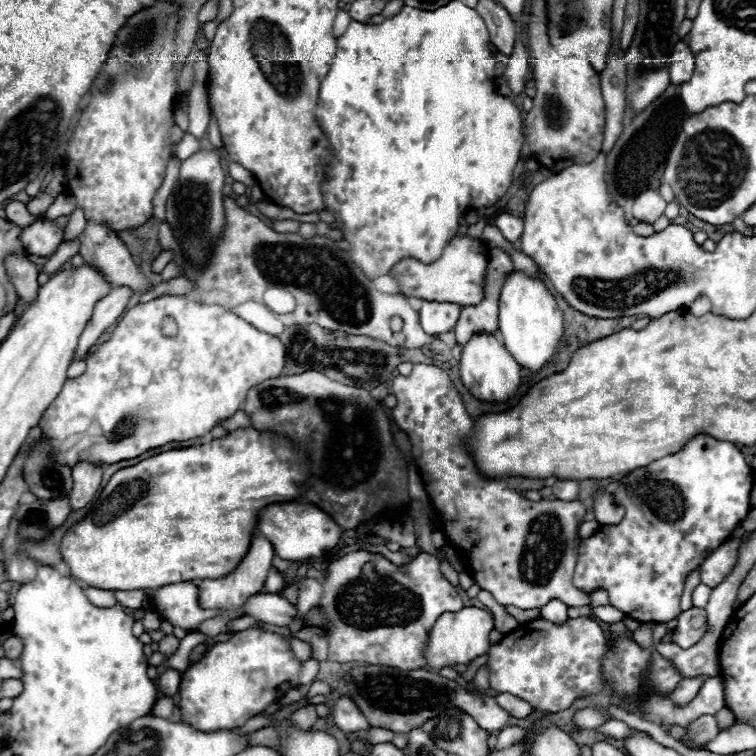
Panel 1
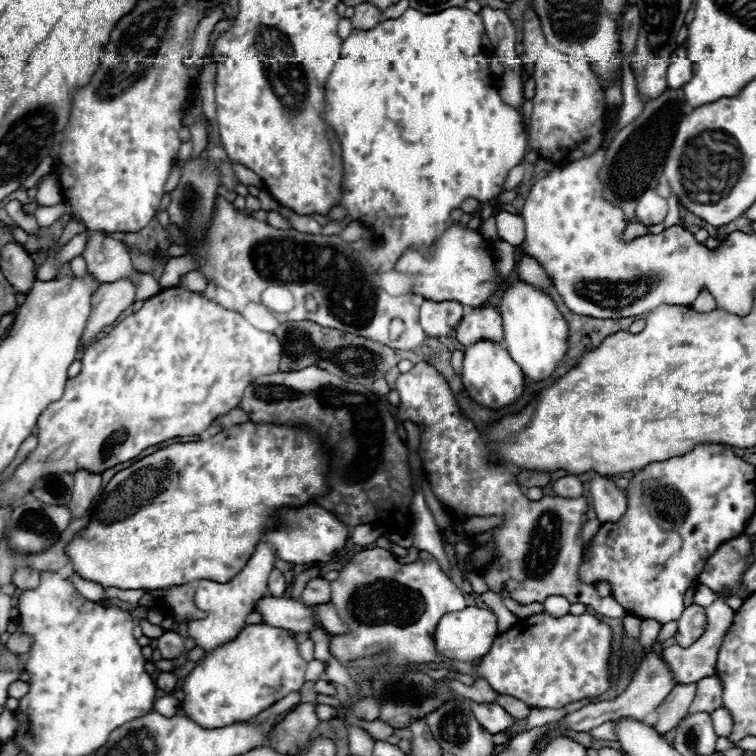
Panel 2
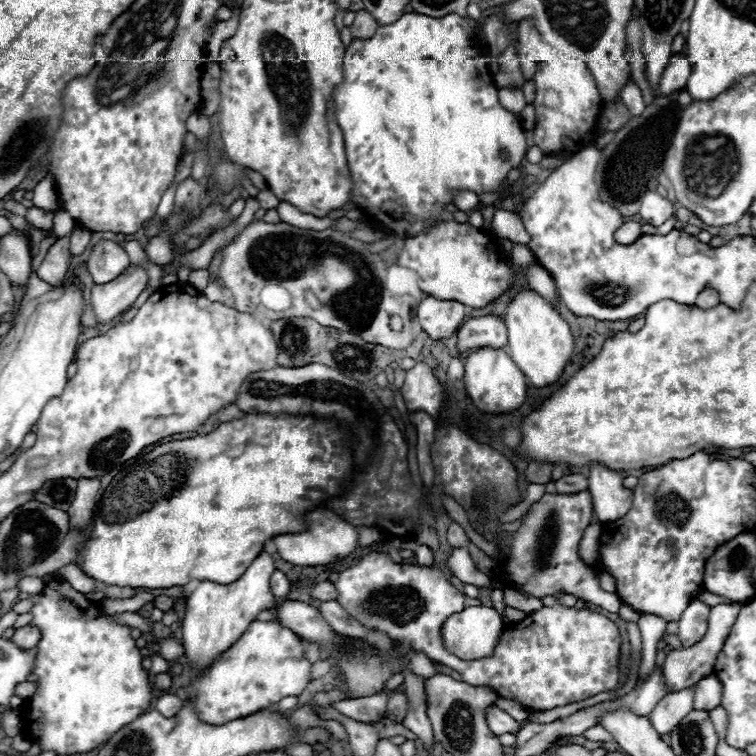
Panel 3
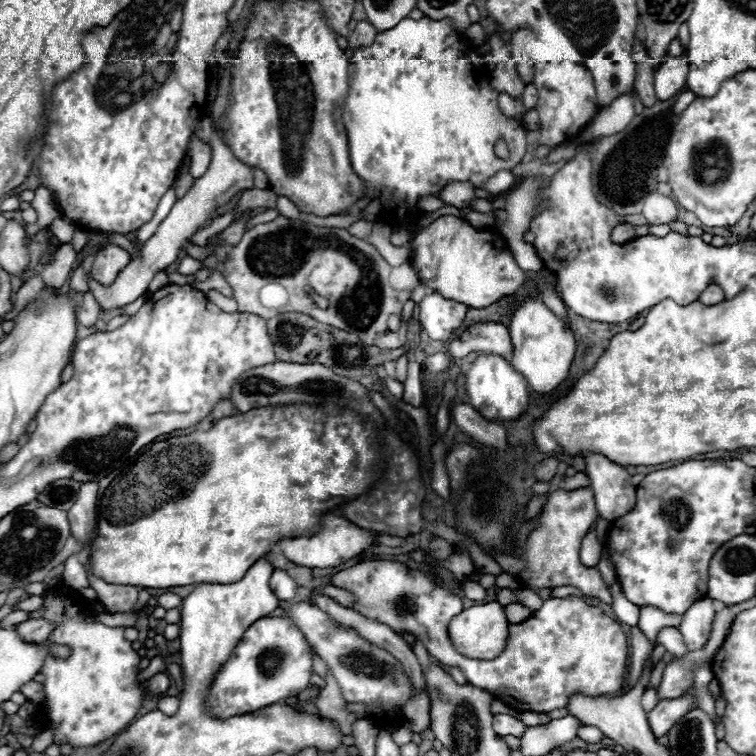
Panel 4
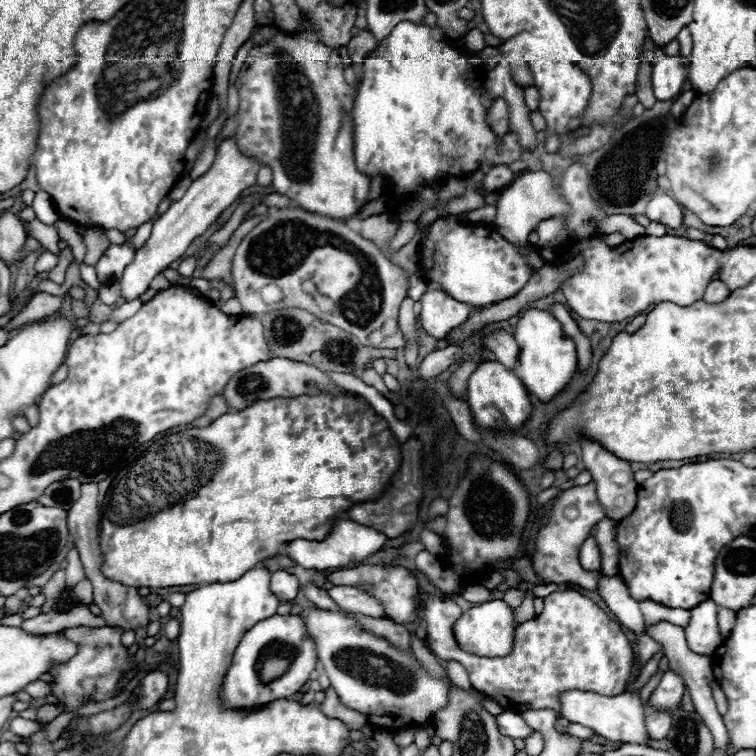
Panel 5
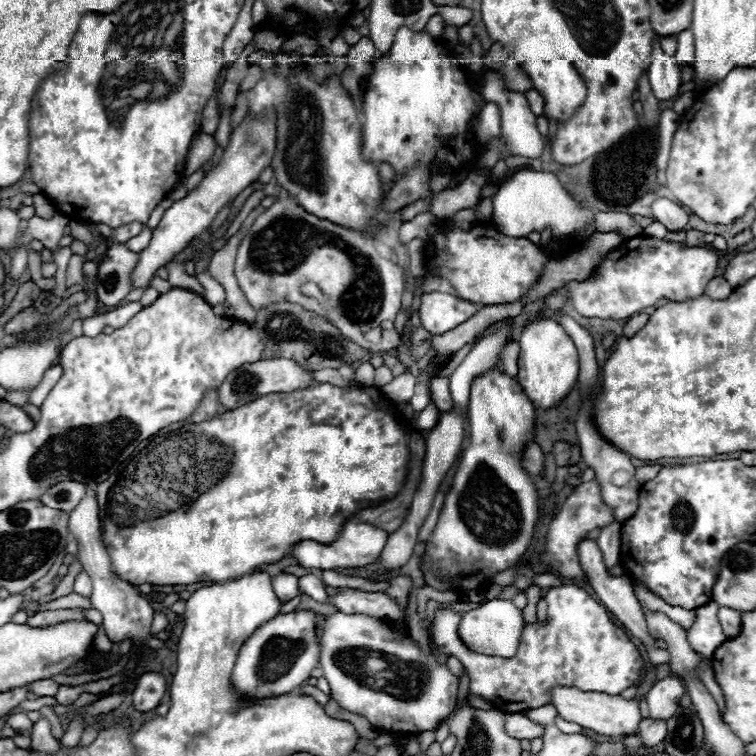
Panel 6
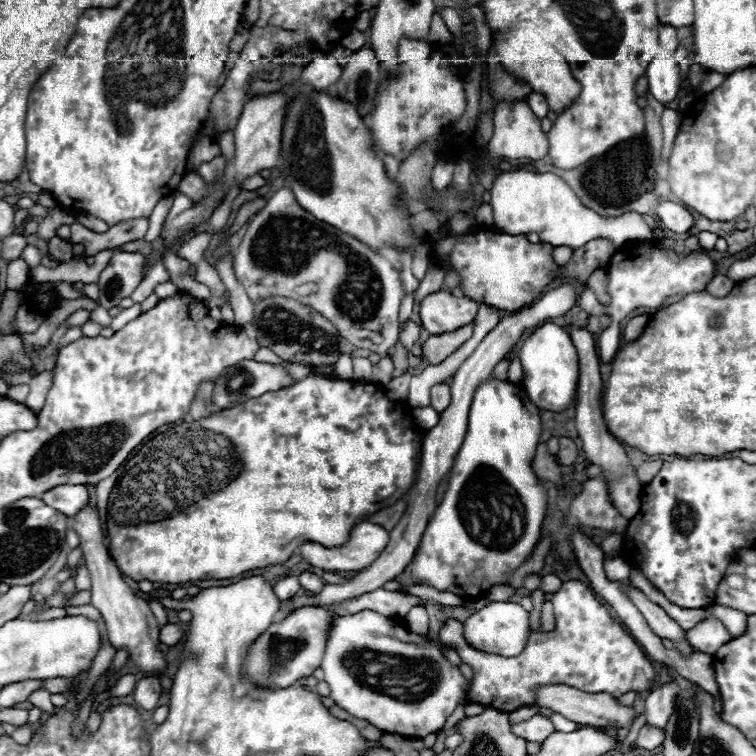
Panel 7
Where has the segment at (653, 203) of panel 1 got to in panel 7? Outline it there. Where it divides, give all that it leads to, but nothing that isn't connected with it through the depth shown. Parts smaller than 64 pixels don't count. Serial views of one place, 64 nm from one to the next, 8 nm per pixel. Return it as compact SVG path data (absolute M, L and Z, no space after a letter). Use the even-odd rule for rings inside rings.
M662 200L656 206L656 216L664 228L668 228L676 234L686 234L694 226L694 218L688 212L688 208L682 204L676 204L672 200Z

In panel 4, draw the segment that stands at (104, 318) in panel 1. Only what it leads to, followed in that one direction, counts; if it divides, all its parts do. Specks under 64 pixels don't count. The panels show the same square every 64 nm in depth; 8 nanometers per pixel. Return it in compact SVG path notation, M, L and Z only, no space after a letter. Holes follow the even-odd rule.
M200 118L198 120L198 138L208 142L212 146L212 162L208 172L198 178L192 186L192 192L188 192L188 196L184 196L182 200L178 200L170 214L162 220L162 224L158 226L156 234L146 240L140 248L140 256L136 260L132 260L128 264L128 268L124 268L124 272L120 272L120 276L110 284L110 286L102 286L100 282L96 282L94 278L88 278L88 286L90 292L94 294L98 306L104 312L112 312L112 310L120 310L126 304L134 302L136 298L140 298L146 290L148 284L152 280L152 276L158 270L164 270L166 266L170 266L176 258L178 258L178 250L182 248L182 244L198 230L206 224L206 220L214 214L214 210L220 204L226 204L236 192L240 190L252 190L254 188L254 176L252 176L252 168L244 166L240 160L236 160L230 152L230 148L222 142L222 138L218 136L218 132L212 132L212 128L208 128L208 118Z

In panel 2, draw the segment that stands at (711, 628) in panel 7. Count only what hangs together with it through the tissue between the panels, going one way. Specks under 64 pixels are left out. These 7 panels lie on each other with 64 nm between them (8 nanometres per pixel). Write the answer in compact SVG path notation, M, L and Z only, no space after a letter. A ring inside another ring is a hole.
M692 604L678 618L678 630L674 634L674 640L678 646L688 648L704 634L704 630L706 630L706 610L702 610L702 606Z

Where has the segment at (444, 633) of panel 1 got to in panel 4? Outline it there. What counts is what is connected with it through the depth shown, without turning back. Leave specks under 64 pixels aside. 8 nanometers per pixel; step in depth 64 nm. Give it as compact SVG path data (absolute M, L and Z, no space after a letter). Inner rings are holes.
M498 602L490 604L480 604L462 610L458 616L454 616L448 624L448 638L456 652L462 656L472 656L472 658L496 658L506 644L508 638L508 620L504 614L504 608Z

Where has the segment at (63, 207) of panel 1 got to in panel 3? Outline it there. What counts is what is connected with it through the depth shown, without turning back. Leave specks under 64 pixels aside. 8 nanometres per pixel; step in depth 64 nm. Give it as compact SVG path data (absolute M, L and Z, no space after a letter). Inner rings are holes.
M34 206L34 208L30 208L30 210L26 212L26 220L28 220L30 224L42 228L42 230L50 230L50 228L52 228L54 214L56 214L56 212L44 212L44 210L40 210L40 208Z

